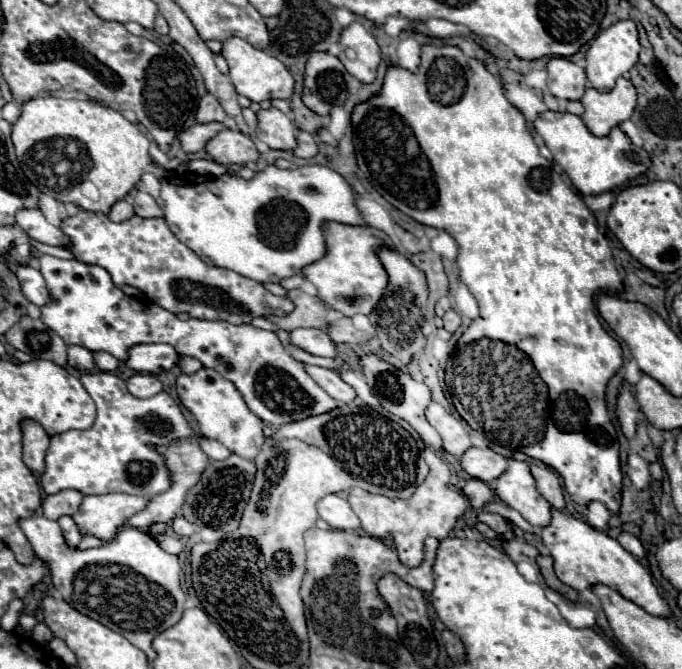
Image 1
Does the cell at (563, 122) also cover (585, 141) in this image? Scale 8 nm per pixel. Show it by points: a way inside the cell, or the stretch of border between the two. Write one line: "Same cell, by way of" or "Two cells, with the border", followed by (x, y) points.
Same cell, by way of (563, 133)

